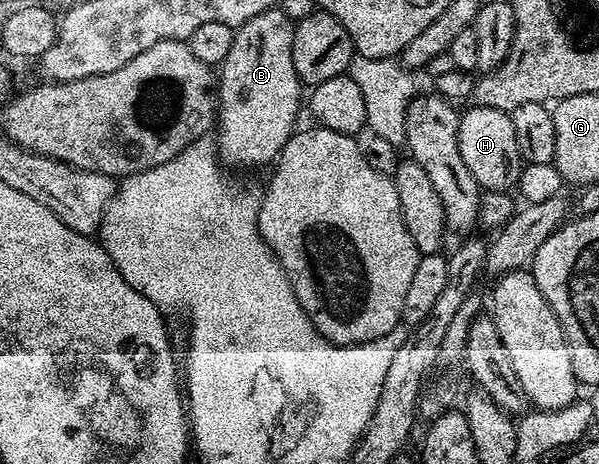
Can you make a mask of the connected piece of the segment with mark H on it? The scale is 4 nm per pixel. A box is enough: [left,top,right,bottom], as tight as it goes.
[460,105,522,192]

